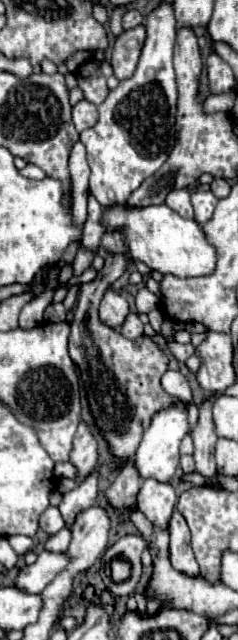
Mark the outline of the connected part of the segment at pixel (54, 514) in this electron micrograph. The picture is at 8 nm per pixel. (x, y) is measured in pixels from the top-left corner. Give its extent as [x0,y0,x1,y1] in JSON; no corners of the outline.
[40,505,66,535]

